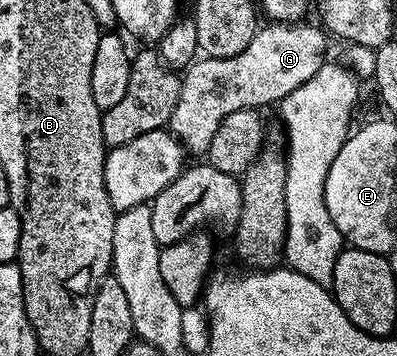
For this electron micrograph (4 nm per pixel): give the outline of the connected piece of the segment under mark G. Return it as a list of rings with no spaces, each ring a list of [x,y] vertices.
[[[271,21],[266,25],[268,27],[260,26],[256,30],[253,41],[249,41],[237,57],[199,57],[182,72],[181,93],[177,97],[177,107],[173,109],[169,130],[190,154],[192,151],[199,155],[195,157],[206,156],[213,133],[217,133],[217,125],[221,125],[229,113],[246,107],[264,109],[270,103],[280,104],[293,89],[313,77],[328,58],[329,39],[318,26],[310,27],[307,21]]]

